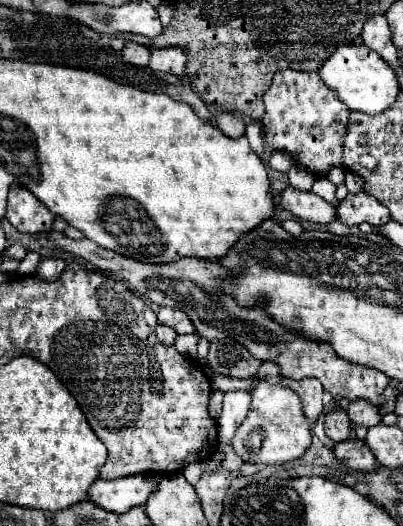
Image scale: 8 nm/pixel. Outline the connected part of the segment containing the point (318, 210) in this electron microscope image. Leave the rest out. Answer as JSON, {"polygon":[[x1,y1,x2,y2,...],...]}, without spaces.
{"polygon":[[287,186,281,192,281,210,291,212,299,220,309,220,317,224,327,224,335,220,335,206,325,202,313,192,301,192,293,186]]}

